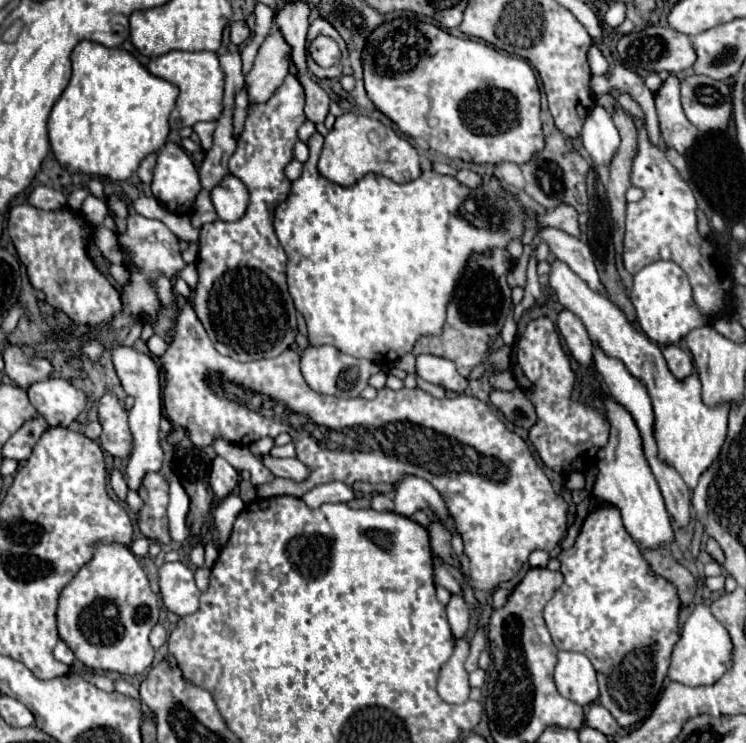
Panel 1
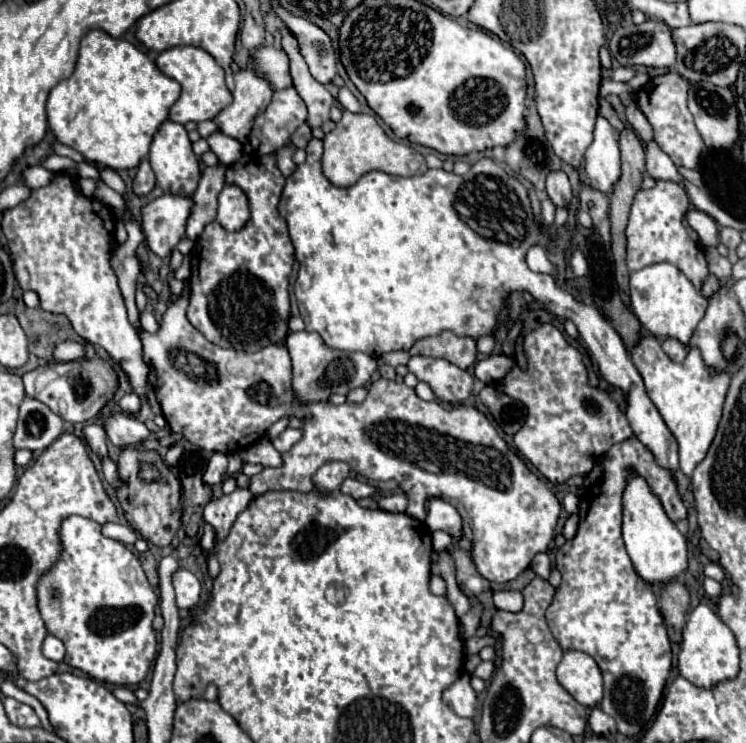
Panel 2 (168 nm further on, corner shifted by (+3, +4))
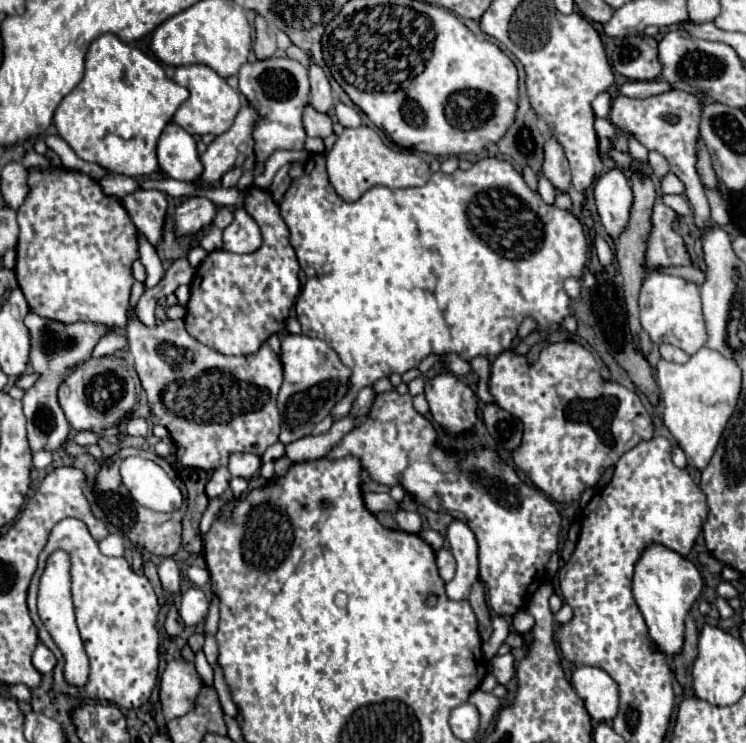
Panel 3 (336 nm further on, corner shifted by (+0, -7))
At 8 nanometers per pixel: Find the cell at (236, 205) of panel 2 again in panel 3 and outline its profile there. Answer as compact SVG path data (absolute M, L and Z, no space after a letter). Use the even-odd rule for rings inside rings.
M237 207L233 211L233 223L223 229L223 249L229 253L253 253L259 247L259 225L243 207Z

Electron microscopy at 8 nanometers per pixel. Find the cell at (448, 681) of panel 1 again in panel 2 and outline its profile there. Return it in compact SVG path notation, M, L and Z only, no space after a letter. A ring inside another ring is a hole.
M462 672L458 680L444 690L444 702L462 718L474 718L478 696L470 686L468 672Z

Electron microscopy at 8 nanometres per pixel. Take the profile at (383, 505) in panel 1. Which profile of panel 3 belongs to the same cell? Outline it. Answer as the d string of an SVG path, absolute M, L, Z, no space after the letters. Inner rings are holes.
M399 509L395 513L395 521L403 531L409 531L409 533L419 533L421 531L421 519L419 519L419 515L415 511Z

